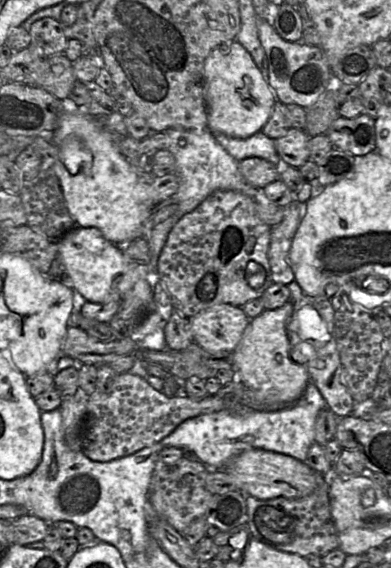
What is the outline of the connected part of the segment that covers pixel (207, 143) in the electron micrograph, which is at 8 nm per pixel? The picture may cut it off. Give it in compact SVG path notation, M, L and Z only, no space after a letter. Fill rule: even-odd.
M169 128L164 130L168 137L168 150L175 158L175 173L180 178L180 185L176 192L176 212L156 225L148 234L147 241L150 251L149 270L156 270L159 255L166 243L169 232L175 223L185 214L195 210L207 197L217 190L234 190L250 196L255 202L261 199L263 189L249 185L242 177L239 162L234 159L215 139L209 128L204 130L184 130Z

